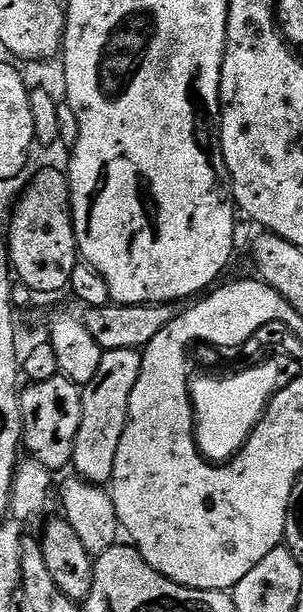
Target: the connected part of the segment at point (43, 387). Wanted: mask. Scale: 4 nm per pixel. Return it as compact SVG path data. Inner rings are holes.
M59 374L39 384L30 382L21 389L22 442L33 459L48 469L57 470L74 459L74 443L80 430L82 388Z

